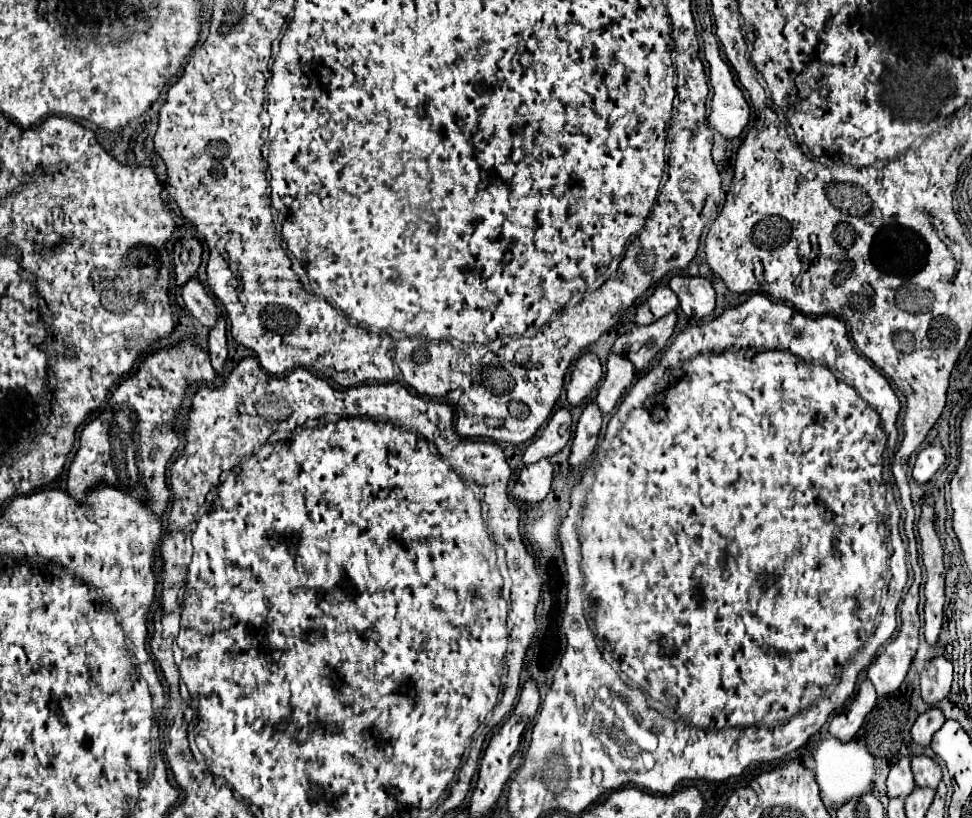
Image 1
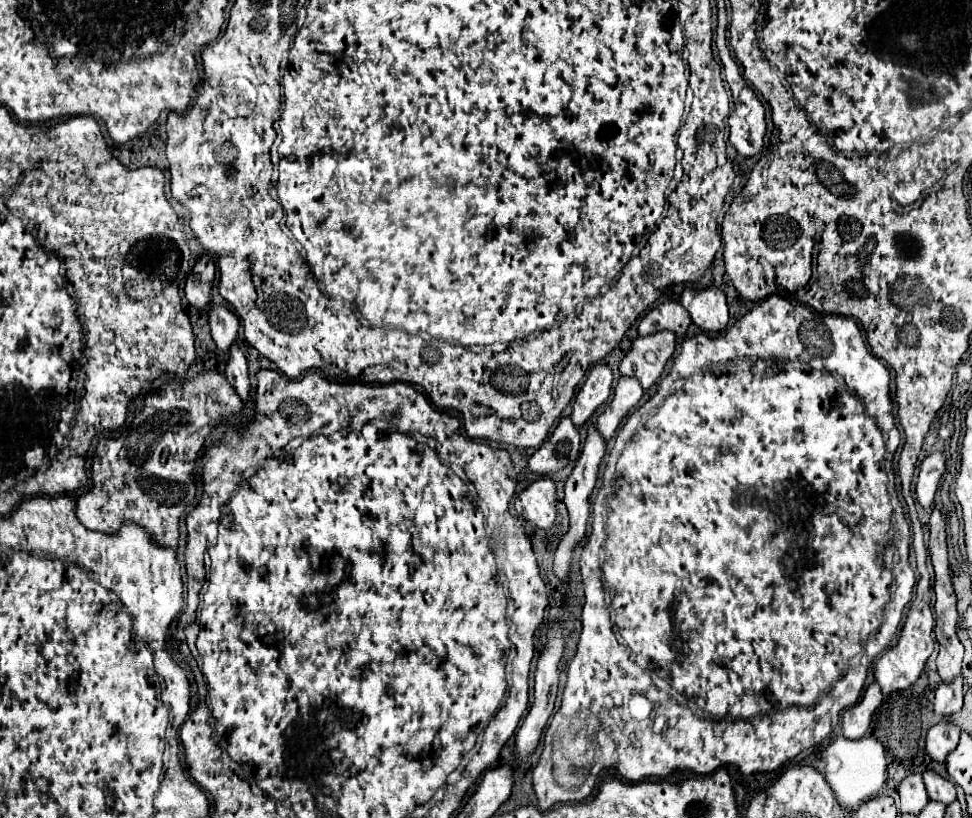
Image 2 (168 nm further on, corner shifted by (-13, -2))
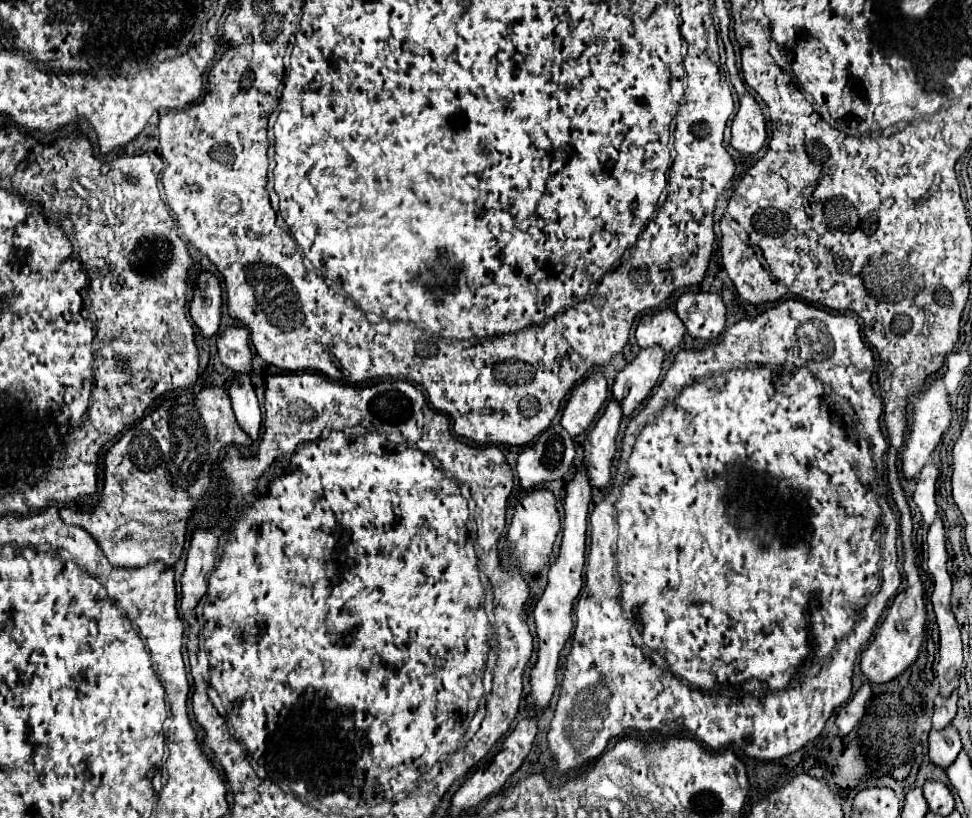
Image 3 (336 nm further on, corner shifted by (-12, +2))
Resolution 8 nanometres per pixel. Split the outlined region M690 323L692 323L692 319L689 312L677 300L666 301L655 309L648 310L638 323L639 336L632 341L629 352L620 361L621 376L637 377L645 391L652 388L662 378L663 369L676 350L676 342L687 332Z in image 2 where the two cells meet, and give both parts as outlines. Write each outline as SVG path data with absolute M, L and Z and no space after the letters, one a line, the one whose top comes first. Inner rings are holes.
M677 300L666 301L652 310L638 323L638 335L645 336L657 331L674 331L676 336L682 337L687 327L692 323L689 312Z
M668 330L638 336L620 361L621 376L637 377L645 391L652 388L662 378L663 369L671 360L679 339L674 331Z

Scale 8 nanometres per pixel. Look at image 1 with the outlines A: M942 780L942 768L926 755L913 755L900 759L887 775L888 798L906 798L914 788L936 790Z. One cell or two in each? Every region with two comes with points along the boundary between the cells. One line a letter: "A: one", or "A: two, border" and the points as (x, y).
A: two, border (911, 756), (911, 773), (917, 785)

